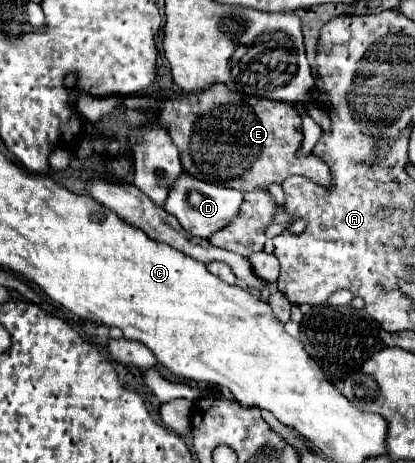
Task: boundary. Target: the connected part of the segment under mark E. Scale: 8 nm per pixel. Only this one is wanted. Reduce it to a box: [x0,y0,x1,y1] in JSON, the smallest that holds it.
[123,84,333,192]

